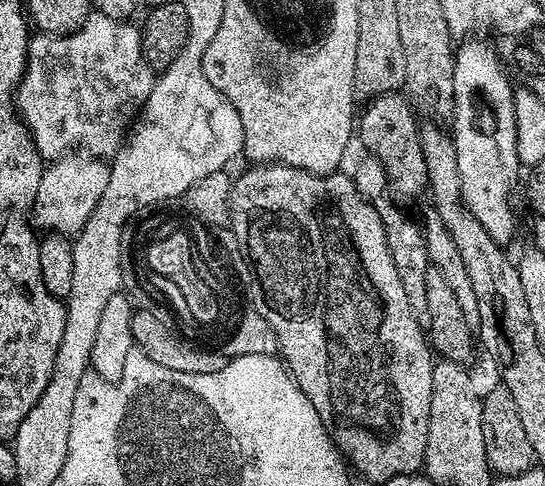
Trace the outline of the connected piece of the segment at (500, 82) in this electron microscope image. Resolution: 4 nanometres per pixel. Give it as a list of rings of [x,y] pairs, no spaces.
[[[465,39],[456,46],[453,54],[453,104],[451,112],[453,112],[453,129],[451,128],[451,136],[455,143],[455,159],[459,167],[459,183],[461,184],[461,198],[465,200],[465,206],[471,211],[471,215],[475,215],[475,219],[479,219],[479,223],[483,225],[483,231],[487,231],[487,235],[491,235],[491,239],[497,241],[498,245],[508,246],[508,241],[512,239],[513,232],[517,229],[517,221],[513,218],[513,205],[509,200],[513,197],[513,188],[517,185],[517,172],[523,169],[519,155],[517,154],[517,114],[515,106],[515,89],[509,86],[509,79],[501,70],[501,57],[488,45],[485,41],[471,41],[475,39]]]

